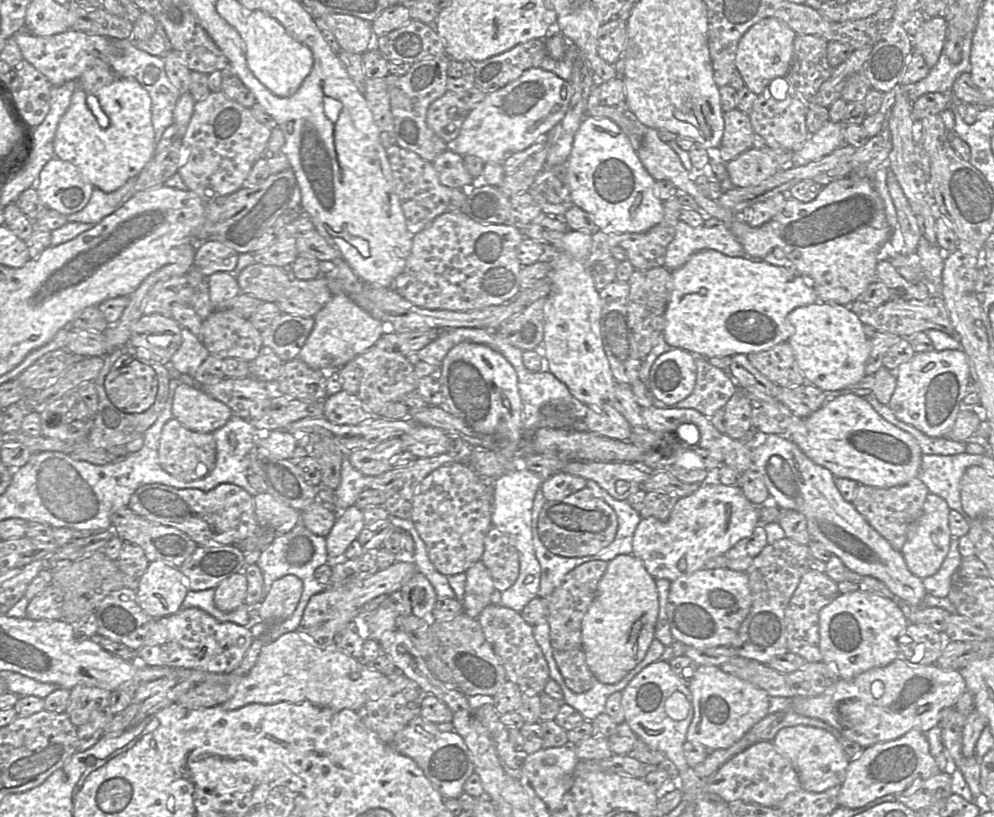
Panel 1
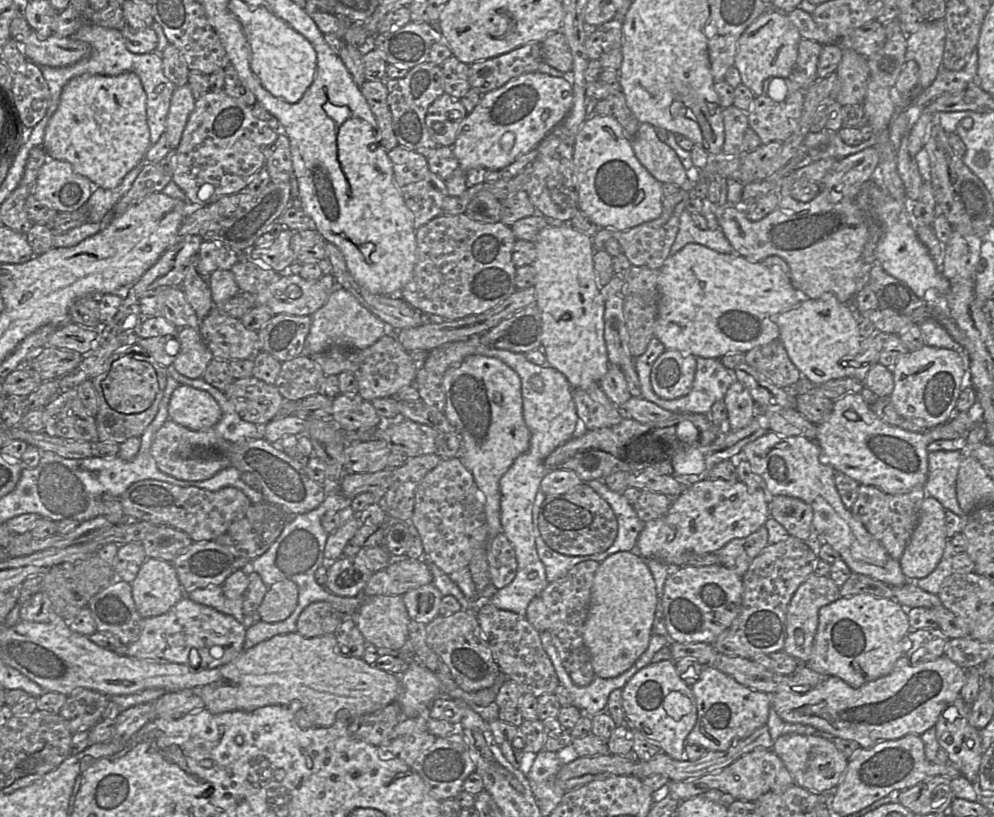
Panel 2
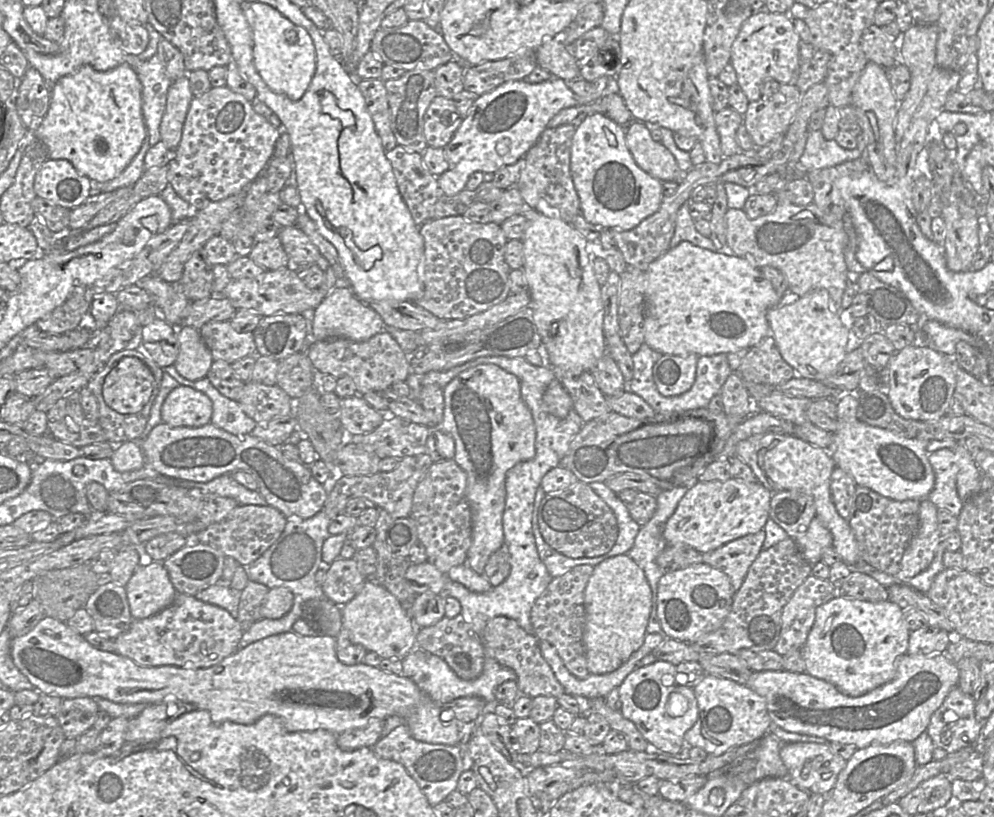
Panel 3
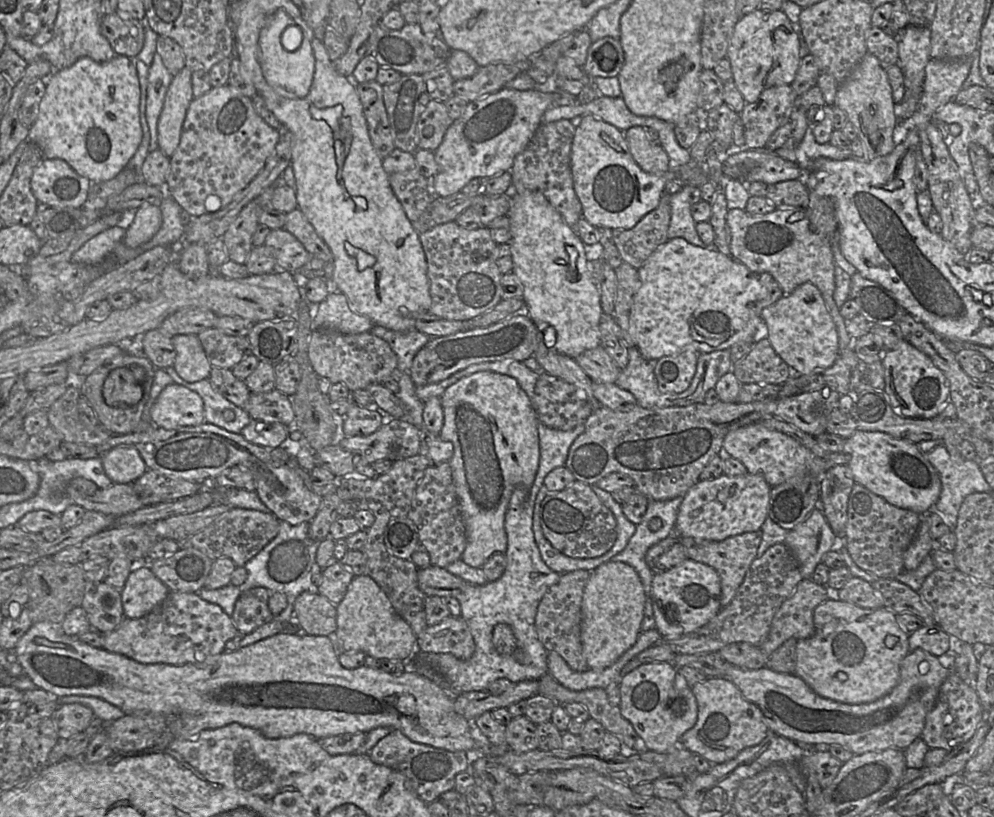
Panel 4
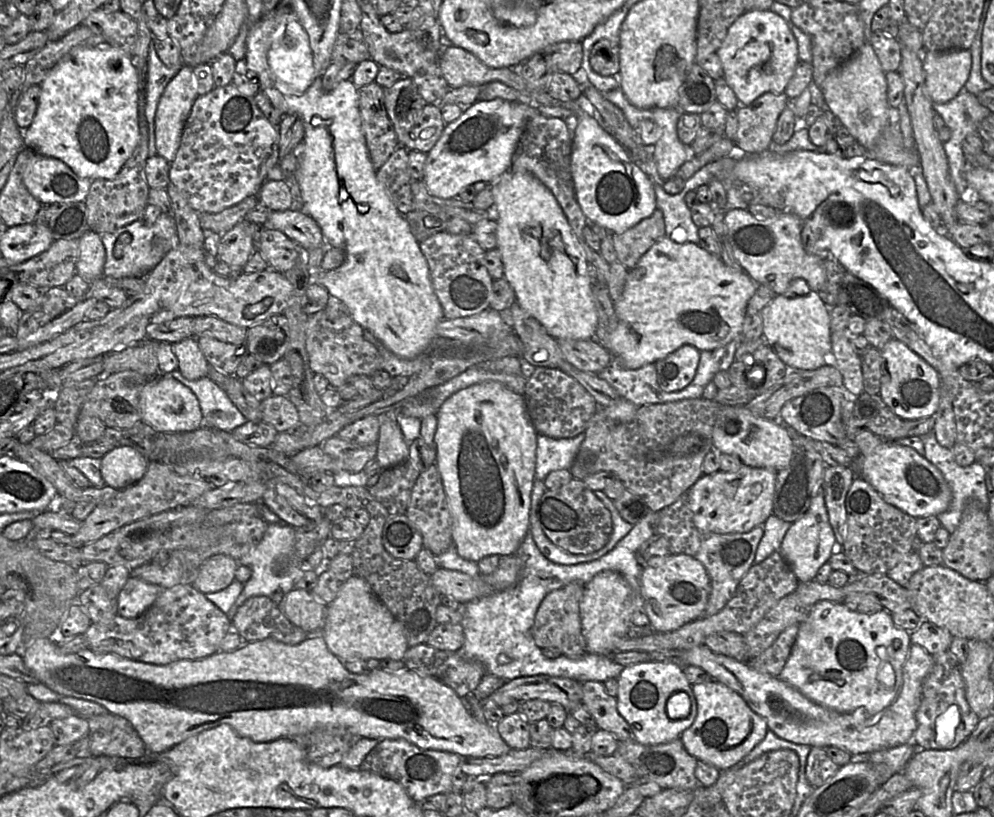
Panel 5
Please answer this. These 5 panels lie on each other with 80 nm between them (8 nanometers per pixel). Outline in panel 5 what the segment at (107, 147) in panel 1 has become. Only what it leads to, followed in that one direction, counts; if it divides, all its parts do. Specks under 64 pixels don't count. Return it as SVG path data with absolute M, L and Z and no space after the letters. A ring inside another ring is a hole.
M108 43L75 46L49 71L40 86L36 115L32 124L23 131L25 146L63 161L81 178L114 179L140 139L138 73L130 54Z

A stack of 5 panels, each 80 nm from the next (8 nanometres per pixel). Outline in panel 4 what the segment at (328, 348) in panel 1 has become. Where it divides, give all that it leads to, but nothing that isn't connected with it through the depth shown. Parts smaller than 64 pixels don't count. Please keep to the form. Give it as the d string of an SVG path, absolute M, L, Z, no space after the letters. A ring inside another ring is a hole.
M330 292L319 304L312 321L312 331L317 328L335 329L342 333L357 334L369 332L374 323L349 305L347 297L339 292Z

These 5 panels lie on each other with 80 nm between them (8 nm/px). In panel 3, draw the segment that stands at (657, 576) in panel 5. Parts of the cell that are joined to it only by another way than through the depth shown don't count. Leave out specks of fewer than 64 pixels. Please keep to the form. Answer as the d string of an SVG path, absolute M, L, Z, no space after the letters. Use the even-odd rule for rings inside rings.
M705 563L666 572L660 578L657 588L657 616L662 633L666 639L690 642L699 635L718 629L730 612L734 591L728 576L722 571Z

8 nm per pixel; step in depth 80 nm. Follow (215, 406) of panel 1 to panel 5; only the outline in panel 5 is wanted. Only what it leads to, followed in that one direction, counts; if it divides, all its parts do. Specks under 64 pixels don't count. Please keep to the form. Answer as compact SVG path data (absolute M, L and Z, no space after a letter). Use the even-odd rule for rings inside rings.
M162 375L143 386L140 398L141 421L161 432L191 431L202 426L203 414L191 389L173 377Z

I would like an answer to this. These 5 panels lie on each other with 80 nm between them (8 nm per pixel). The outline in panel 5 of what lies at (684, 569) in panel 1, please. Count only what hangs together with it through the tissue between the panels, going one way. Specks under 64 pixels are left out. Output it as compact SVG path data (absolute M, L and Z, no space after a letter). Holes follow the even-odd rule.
M742 464L736 472L702 475L687 491L687 502L697 529L707 533L747 533L764 525L773 511L777 472Z

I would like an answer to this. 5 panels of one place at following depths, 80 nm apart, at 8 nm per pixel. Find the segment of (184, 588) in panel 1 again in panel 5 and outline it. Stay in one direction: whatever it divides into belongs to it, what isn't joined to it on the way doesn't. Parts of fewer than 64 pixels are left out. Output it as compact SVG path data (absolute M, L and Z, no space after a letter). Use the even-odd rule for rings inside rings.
M129 576L117 597L117 613L136 618L147 611L163 588L136 576Z

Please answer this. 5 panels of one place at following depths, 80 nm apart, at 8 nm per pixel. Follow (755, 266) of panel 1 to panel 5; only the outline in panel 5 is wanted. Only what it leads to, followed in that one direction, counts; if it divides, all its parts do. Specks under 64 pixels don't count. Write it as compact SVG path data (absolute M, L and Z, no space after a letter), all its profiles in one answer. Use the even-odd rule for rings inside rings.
M665 235L639 259L638 263L632 269L629 269L622 295L619 300L614 303L616 327L609 335L607 350L610 352L613 359L618 360L625 368L638 369L646 364L655 363L658 360L667 357L670 353L685 344L694 346L700 352L724 346L740 336L746 306L750 298L754 295L756 287L757 284L745 271L737 271L728 267L720 257L706 251L698 244L691 242L677 243Z

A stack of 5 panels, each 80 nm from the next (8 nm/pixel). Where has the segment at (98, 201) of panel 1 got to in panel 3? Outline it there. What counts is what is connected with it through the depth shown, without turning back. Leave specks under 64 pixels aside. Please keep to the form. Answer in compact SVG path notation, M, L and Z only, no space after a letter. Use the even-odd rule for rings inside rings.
M147 129L147 135L140 150L127 167L120 173L120 175L110 181L104 183L94 182L94 187L91 189L91 195L113 191L121 187L134 186L145 170L145 156L150 147L151 145Z

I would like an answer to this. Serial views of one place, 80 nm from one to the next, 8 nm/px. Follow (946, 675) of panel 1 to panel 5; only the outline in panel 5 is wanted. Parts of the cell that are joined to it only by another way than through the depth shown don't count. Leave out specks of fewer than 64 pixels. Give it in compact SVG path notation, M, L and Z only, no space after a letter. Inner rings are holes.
M911 643L903 665L903 683L897 698L886 709L866 717L863 716L866 711L863 707L851 713L839 713L817 704L779 677L758 672L748 663L717 654L706 645L681 652L681 660L686 665L702 668L714 680L740 694L751 709L766 720L768 729L777 736L811 747L837 747L851 755L913 743L913 735L917 728L915 714L920 705L922 683L934 664L933 655L922 646Z

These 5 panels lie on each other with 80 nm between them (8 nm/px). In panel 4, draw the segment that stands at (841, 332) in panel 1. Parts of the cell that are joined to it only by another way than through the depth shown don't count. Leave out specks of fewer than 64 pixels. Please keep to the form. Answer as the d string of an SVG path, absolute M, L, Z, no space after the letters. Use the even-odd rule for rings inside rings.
M806 282L763 309L768 340L779 357L803 375L825 370L839 358L838 333L819 289Z

